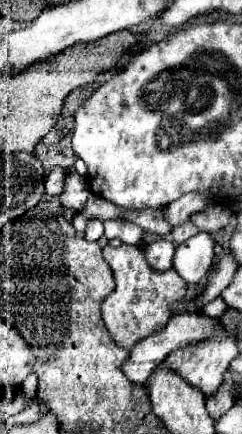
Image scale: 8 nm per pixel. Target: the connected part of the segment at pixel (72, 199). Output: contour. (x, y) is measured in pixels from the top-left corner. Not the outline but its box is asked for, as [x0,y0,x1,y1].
[58,172,90,212]

